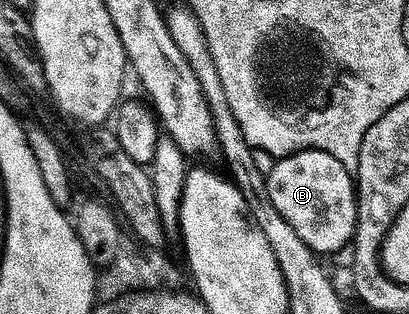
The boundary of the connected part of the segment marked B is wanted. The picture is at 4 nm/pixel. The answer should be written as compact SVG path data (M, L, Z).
M299 152L293 156L277 159L272 173L267 173L270 202L278 214L294 230L306 246L321 257L330 258L336 251L353 243L356 239L356 219L358 218L358 186L353 173L325 152Z

